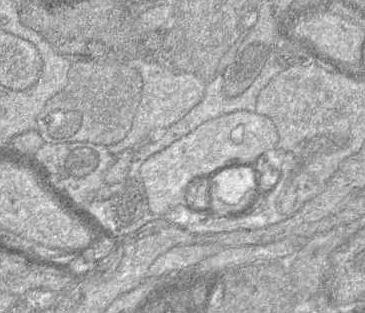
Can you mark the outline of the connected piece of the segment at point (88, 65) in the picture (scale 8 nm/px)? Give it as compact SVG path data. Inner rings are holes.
M125 61L71 62L67 85L47 101L37 116L36 131L45 143L89 142L109 146L121 141L129 132L142 92L142 78Z

